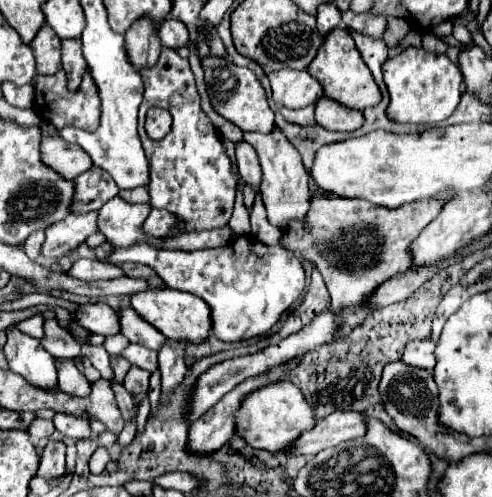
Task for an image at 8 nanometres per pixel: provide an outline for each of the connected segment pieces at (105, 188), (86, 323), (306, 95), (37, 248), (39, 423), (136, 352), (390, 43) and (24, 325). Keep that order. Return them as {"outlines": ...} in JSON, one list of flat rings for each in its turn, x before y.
{"outlines":[[[92,166,90,170,76,176,74,184,76,194,74,204,70,206,72,214,86,214,90,210,100,210,120,190,110,178,110,174,98,166]],[[104,302,82,304,74,316,76,316,78,324,82,328,90,330,92,334,112,336,112,334,120,332,120,316,118,316,118,312,112,310]],[[276,70,268,74,272,100,286,108,304,108,322,96,322,86,306,70]],[[40,230,31,234,23,245,23,249,27,256,35,261,40,256,42,244,45,240,44,231]],[[44,418,34,420,34,424,28,428,28,434,30,434,34,440,50,438,52,432,54,432,54,424,52,424,52,420,44,420]],[[130,344,122,356,132,364,132,366,138,366,150,374,154,374,158,370,158,354,156,352,150,352,148,348,142,348,142,344]],[[390,18,388,20,388,30,384,36,384,42,388,48,396,48,400,44,400,40,412,30,410,22,404,18]],[[34,314,32,318,16,322,14,326,20,328,24,334,28,334,32,338,40,338,42,336,42,322,44,322,44,318,40,314]]]}

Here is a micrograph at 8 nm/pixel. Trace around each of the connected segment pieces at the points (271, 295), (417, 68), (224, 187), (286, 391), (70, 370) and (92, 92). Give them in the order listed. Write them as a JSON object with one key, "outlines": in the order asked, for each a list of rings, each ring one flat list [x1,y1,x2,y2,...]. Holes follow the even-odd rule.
{"outlines":[[[238,236,228,246,196,252,158,250,146,243,126,249,116,247,110,262,146,264,162,276,168,288,200,296,212,308,212,334,224,342,242,342,268,334,306,286,302,262,292,250,266,246,252,236]],[[408,48,382,66,384,82,390,94,386,116,400,124,438,124,452,116,460,102,462,74,448,56,430,54,424,48]],[[162,48,158,64,154,68,142,70,140,74,144,82,144,102,140,104,138,132,150,164,150,204,160,208,166,206,172,214,184,220,182,228,170,236,226,226,234,210,236,178,232,174,232,162,218,130,200,110,200,96,196,92,194,74,188,60,180,58,170,48],[150,108,164,108,174,118,172,130,158,142,150,140,144,130,146,112]],[[282,380,282,384,268,384,266,388,252,392,236,412,236,432,242,434,250,446,268,452,286,452,304,432,310,432,314,426,314,406,290,380]],[[56,360,56,368,58,368,58,388,64,394,80,396,80,398,90,396,90,390,92,390,90,382,76,368,74,362,70,362,70,360]],[[58,70,56,74,52,76,42,76,42,74,36,74,32,84,34,84,34,90,36,90,36,100,34,100,34,112,54,124,56,128,64,128,64,126,76,126,76,128,82,128,86,132,94,132,100,124,100,96,98,96,98,86,94,84,94,78,90,74,90,70,86,70,80,86,76,90,70,90,66,86,66,72,64,70]]]}

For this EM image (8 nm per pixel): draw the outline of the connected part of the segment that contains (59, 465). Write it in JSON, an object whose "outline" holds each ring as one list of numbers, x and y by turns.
{"outline":[[48,442,42,458,38,476,44,480,60,480,66,474,66,446,64,442]]}

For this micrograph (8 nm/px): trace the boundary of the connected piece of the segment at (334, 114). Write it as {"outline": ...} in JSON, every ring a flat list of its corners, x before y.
{"outline":[[320,98,316,102,316,124,330,132,354,132,364,124,360,110,338,104,330,98]]}

